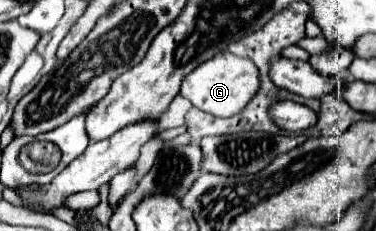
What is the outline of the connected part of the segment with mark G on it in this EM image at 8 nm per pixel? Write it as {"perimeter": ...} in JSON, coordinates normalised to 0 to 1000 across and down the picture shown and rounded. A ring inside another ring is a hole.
{"perimeter":[[[588,225],[561,260],[540,268],[535,286],[524,286],[508,320],[497,320],[476,407],[508,433],[513,459],[566,502],[625,502],[673,433],[689,381],[694,381],[689,303],[662,251],[636,251],[614,225]]]}

